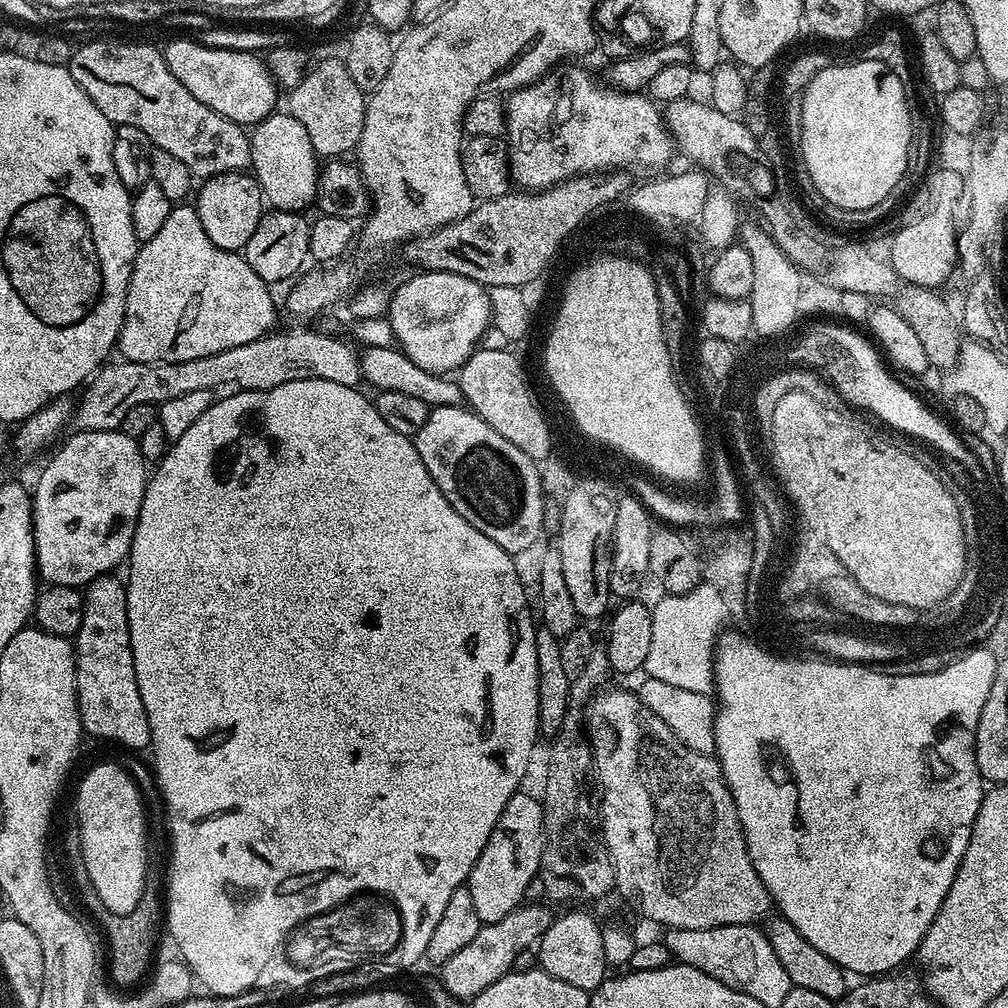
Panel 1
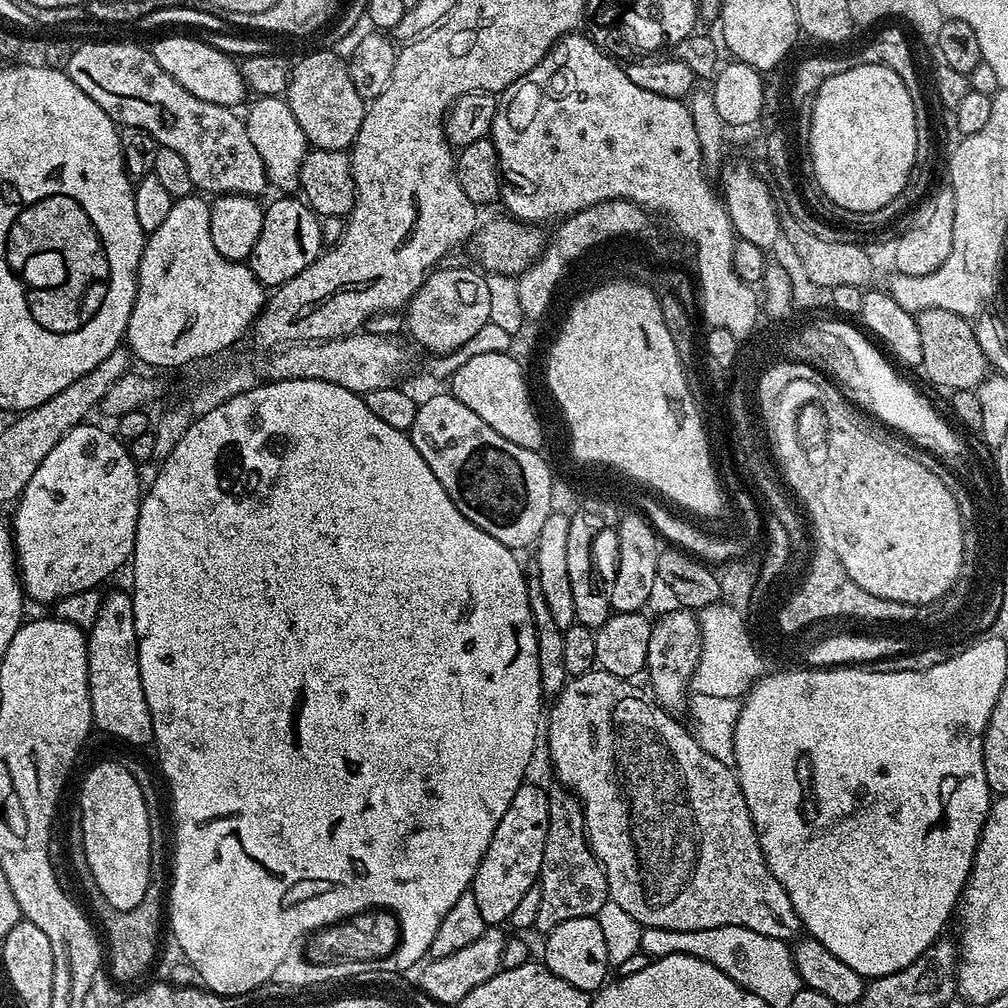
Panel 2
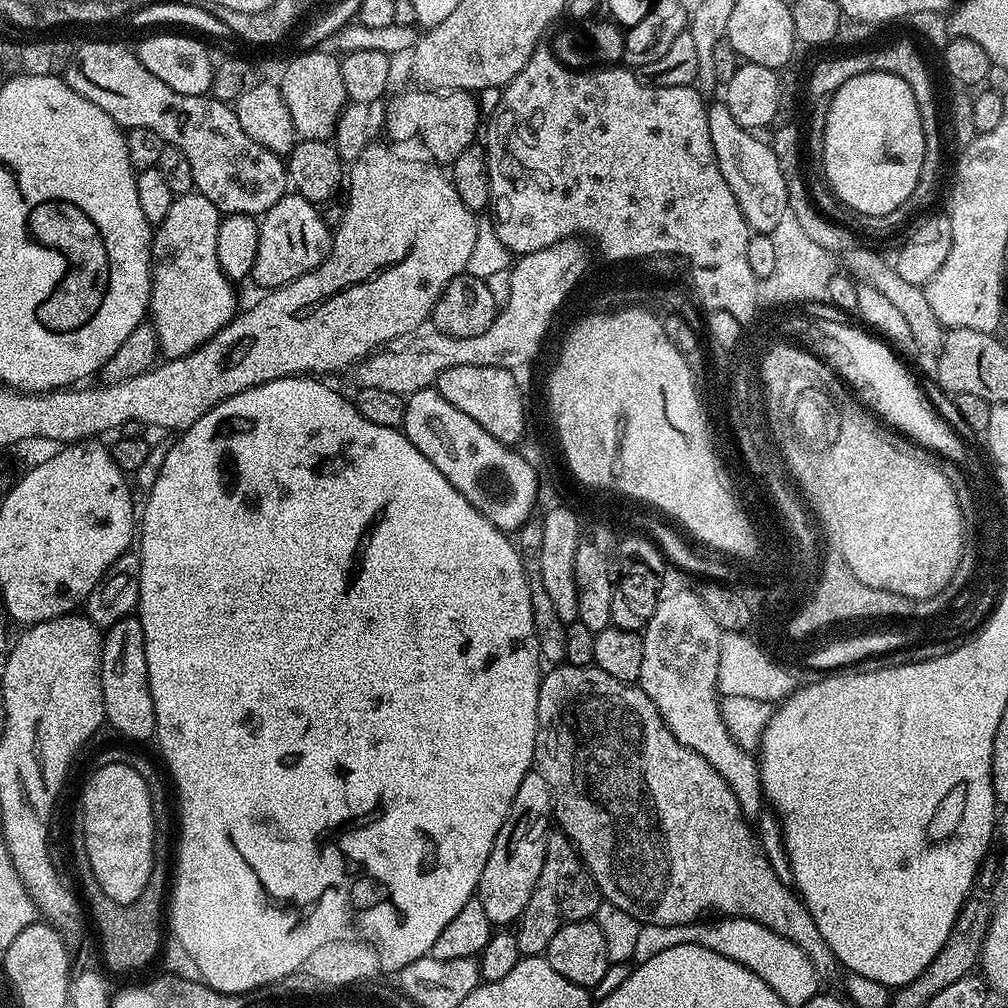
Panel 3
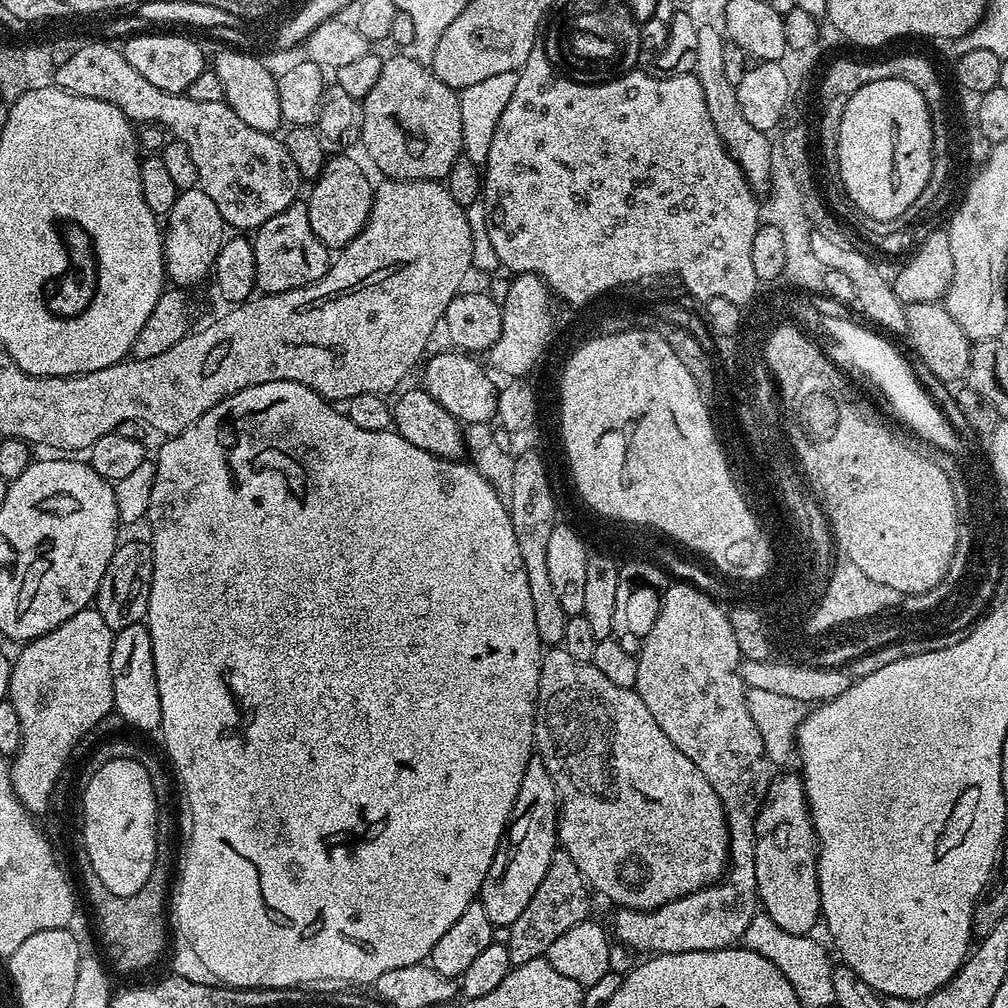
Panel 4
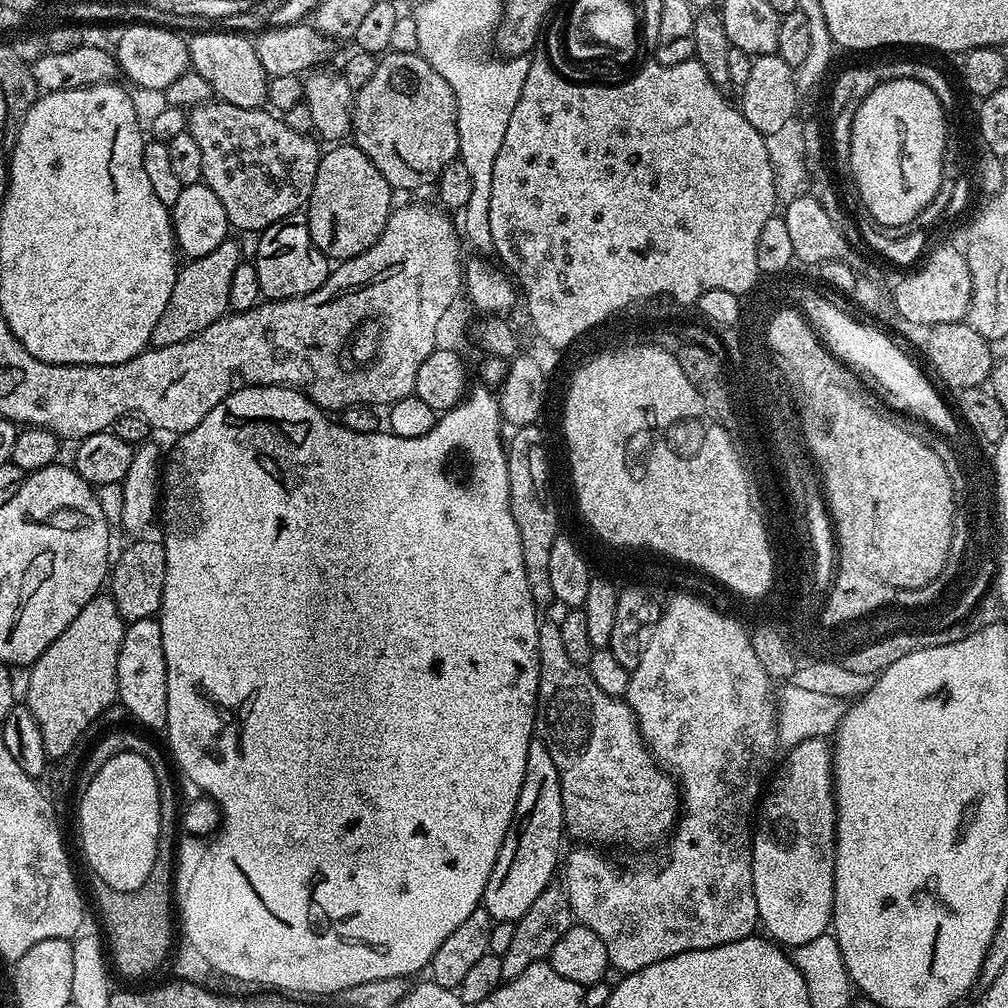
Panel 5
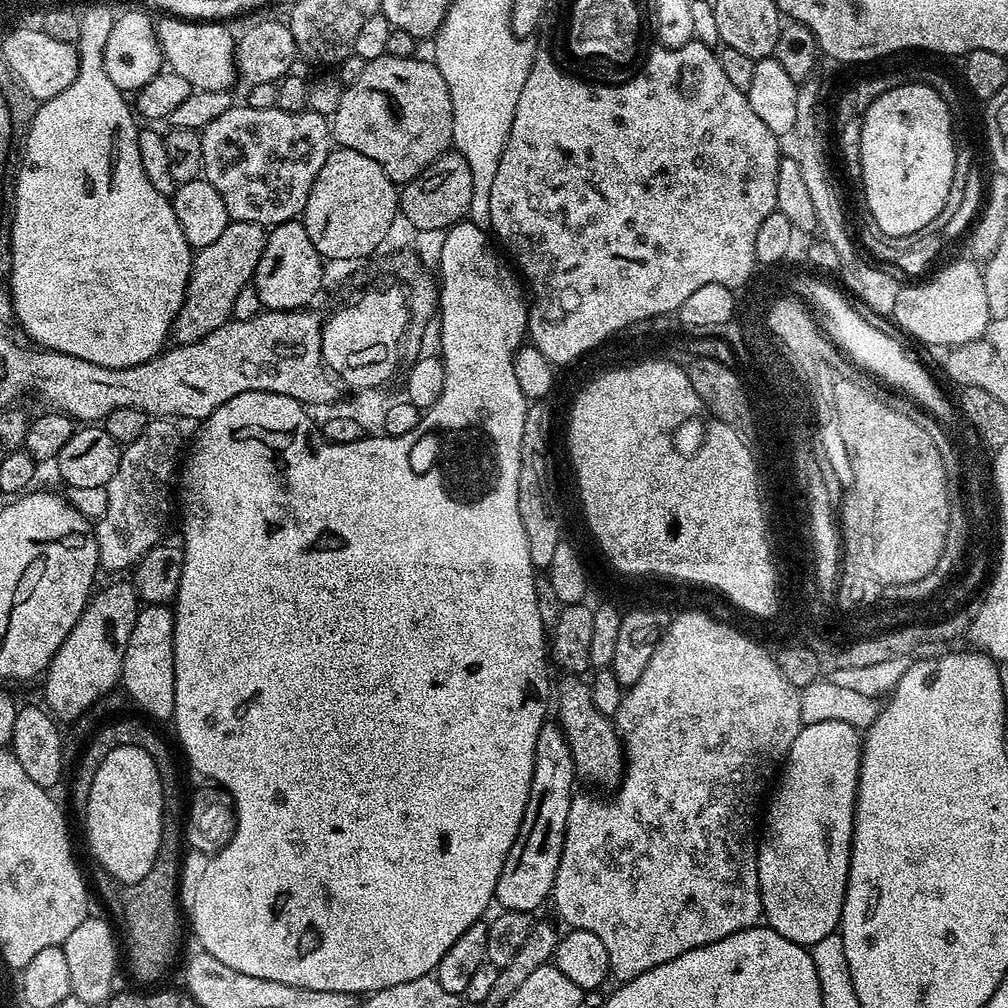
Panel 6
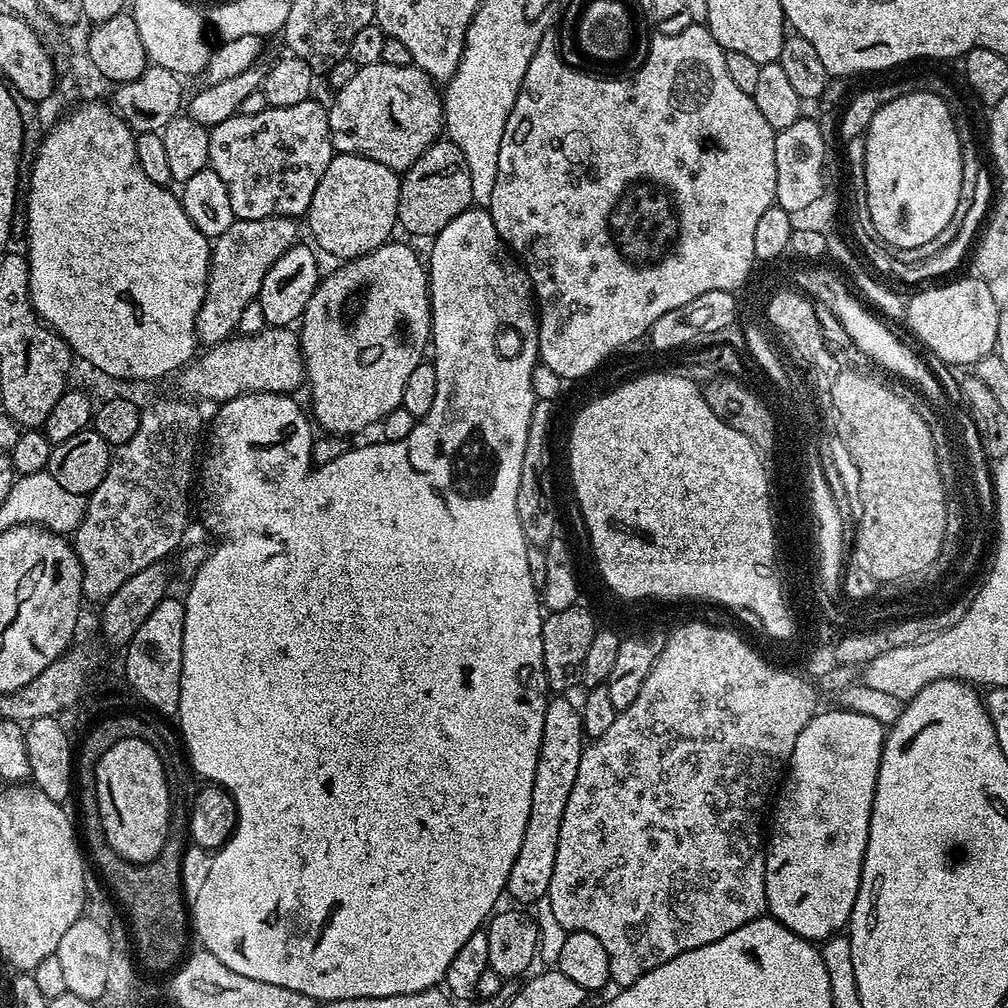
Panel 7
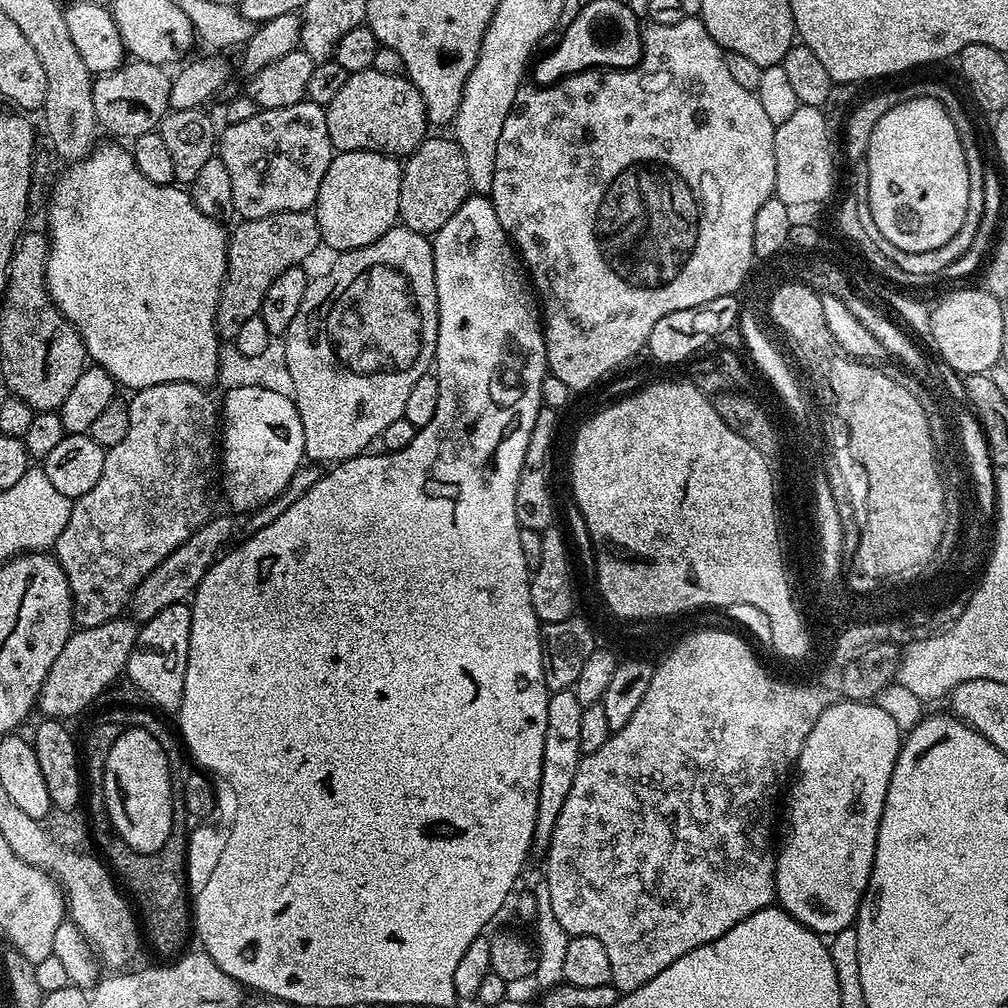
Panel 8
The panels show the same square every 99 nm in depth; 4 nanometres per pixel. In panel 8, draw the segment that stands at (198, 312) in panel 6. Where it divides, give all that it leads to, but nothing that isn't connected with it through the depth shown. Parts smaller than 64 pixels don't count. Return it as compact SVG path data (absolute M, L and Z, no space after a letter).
M311 211L279 212L257 220L240 220L237 225L228 236L228 273L224 275L216 307L216 331L224 342L235 341L242 325L260 314L266 290L274 286L274 278L287 268L303 265L303 260L322 244L320 227Z

